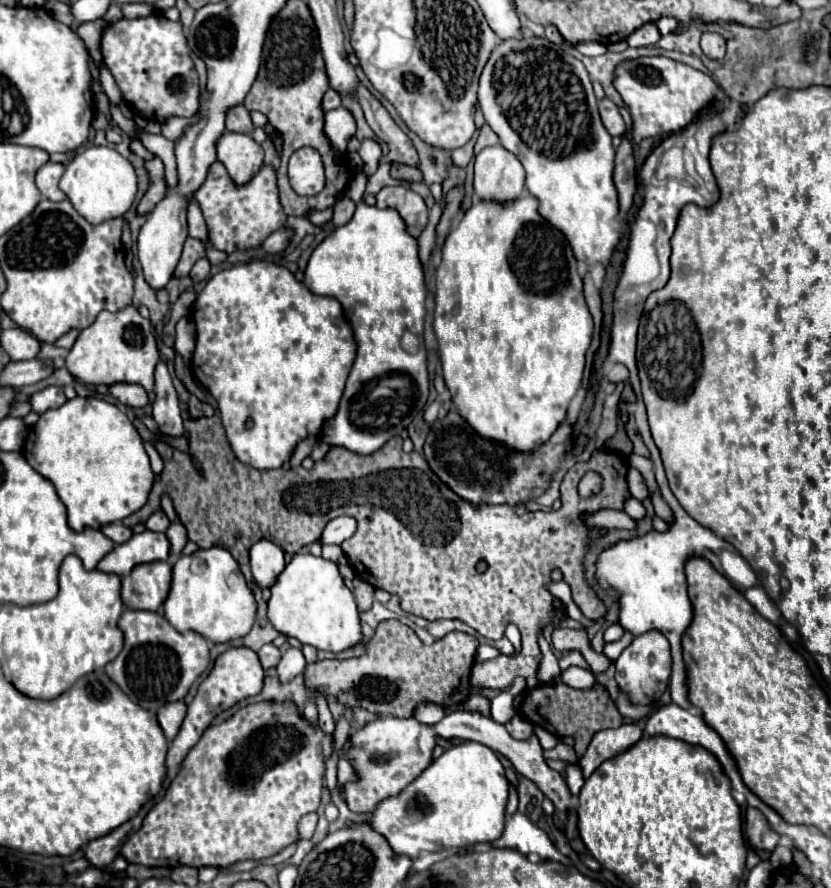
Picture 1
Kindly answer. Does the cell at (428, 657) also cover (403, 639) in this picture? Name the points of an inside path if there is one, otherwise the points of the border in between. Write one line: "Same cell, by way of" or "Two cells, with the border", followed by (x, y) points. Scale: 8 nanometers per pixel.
Same cell, by way of (418, 650)

